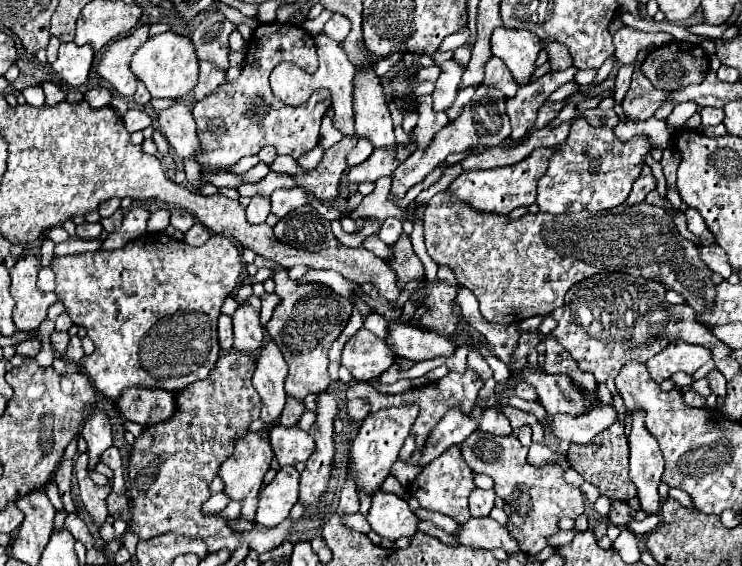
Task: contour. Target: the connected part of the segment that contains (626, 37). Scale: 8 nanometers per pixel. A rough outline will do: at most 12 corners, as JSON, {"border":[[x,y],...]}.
{"border":[[622,26],[614,34],[616,58],[622,64],[636,60],[646,46],[672,42],[670,34],[646,34]]}

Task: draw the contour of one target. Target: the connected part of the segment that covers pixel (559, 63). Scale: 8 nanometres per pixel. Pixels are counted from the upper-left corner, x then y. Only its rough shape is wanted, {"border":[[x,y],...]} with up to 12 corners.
{"border":[[542,42],[550,56],[554,70],[566,70],[570,66],[570,54],[566,46],[558,42]]}

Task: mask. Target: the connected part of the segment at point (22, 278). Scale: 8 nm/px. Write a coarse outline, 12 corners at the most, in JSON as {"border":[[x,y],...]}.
{"border":[[24,256],[10,268],[16,302],[14,326],[36,332],[54,292],[36,288],[38,258]]}

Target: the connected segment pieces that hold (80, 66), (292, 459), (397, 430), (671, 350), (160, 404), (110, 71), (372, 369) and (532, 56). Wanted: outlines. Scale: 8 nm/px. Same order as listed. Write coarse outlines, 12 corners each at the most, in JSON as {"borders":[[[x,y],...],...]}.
{"borders":[[[60,44],[50,66],[68,86],[78,88],[90,74],[94,50]],[[298,426],[272,428],[280,466],[306,462],[312,436]],[[416,404],[370,412],[350,474],[374,494],[398,460]],[[678,340],[648,366],[656,382],[674,372],[694,374],[710,358],[708,348]],[[126,388],[118,412],[140,426],[174,412],[166,390]],[[148,26],[112,42],[96,74],[118,94],[134,96],[130,58],[148,40]],[[366,328],[346,342],[342,366],[358,382],[394,364],[382,338]],[[498,28],[492,54],[518,86],[536,70],[540,40],[528,30]]]}

